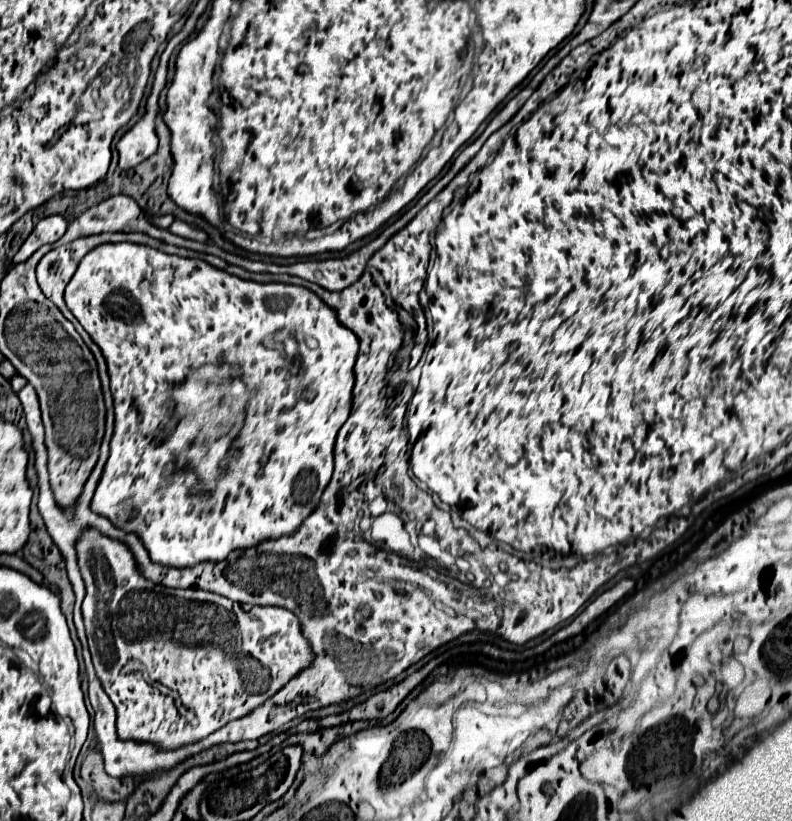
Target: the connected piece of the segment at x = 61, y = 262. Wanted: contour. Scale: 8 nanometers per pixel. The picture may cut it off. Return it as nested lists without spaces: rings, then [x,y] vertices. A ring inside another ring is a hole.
[[[108,233],[102,235],[92,235],[92,237],[82,237],[76,239],[68,245],[58,245],[54,247],[50,253],[46,253],[38,267],[36,267],[36,277],[38,277],[38,285],[42,289],[42,293],[62,311],[62,315],[76,325],[78,333],[82,335],[82,339],[88,339],[90,335],[80,327],[80,323],[74,319],[74,315],[68,311],[66,303],[64,303],[64,289],[68,285],[68,281],[72,279],[80,259],[92,251],[94,247],[102,245],[108,241]]]

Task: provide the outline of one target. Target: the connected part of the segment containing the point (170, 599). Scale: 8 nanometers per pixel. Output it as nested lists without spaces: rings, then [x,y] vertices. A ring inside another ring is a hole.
[[[82,529],[80,537],[76,539],[76,555],[78,555],[78,569],[84,577],[84,585],[86,585],[86,597],[82,603],[82,615],[84,615],[84,625],[86,625],[86,637],[88,637],[88,645],[90,645],[90,653],[92,653],[92,663],[96,669],[96,675],[106,691],[106,695],[112,699],[116,713],[118,713],[118,737],[122,741],[144,741],[144,743],[152,743],[162,751],[172,751],[184,745],[192,745],[202,741],[204,737],[208,737],[212,731],[222,729],[226,723],[240,719],[244,715],[248,715],[252,709],[260,707],[270,695],[276,695],[288,681],[290,677],[296,677],[298,673],[302,673],[304,669],[308,669],[316,657],[316,653],[312,653],[312,645],[304,639],[302,629],[300,629],[300,621],[282,607],[260,607],[260,605],[242,605],[242,603],[234,603],[218,593],[212,591],[202,591],[202,589],[170,589],[170,587],[162,587],[156,585],[148,579],[144,579],[138,571],[138,563],[132,555],[132,551],[120,543],[114,541],[110,537],[100,535],[100,531],[96,529]],[[170,693],[178,693],[180,701],[184,703],[186,711],[190,711],[190,721],[186,717],[182,717],[178,713],[176,701],[170,697]]]

